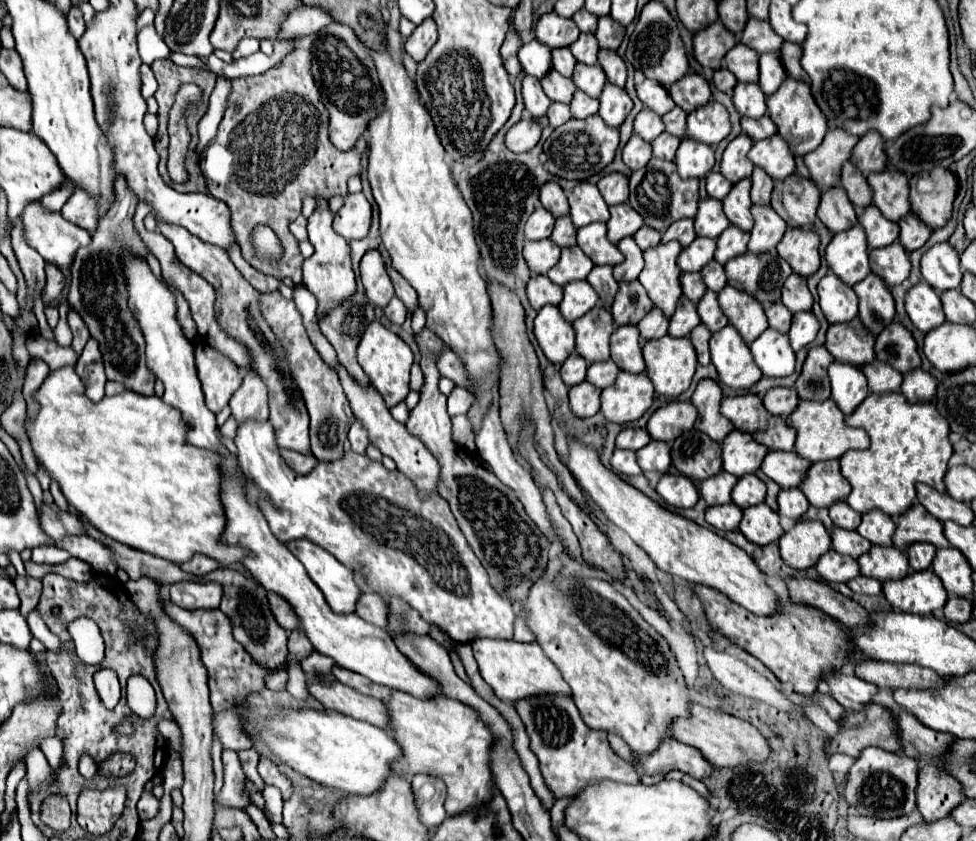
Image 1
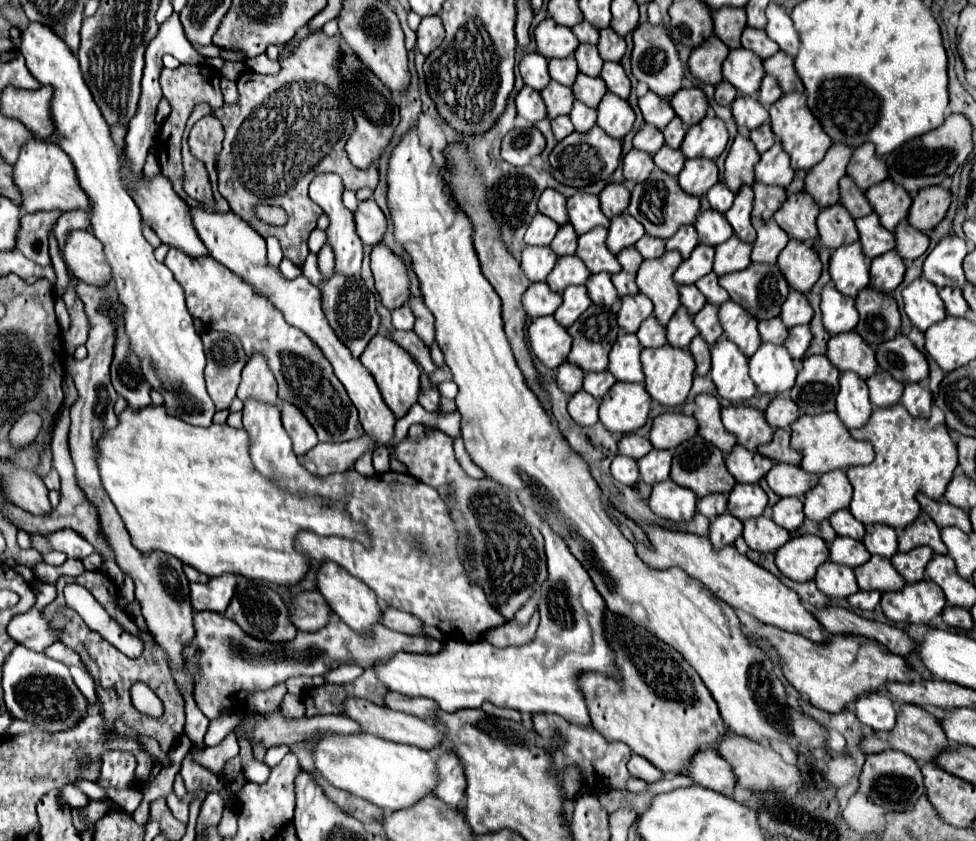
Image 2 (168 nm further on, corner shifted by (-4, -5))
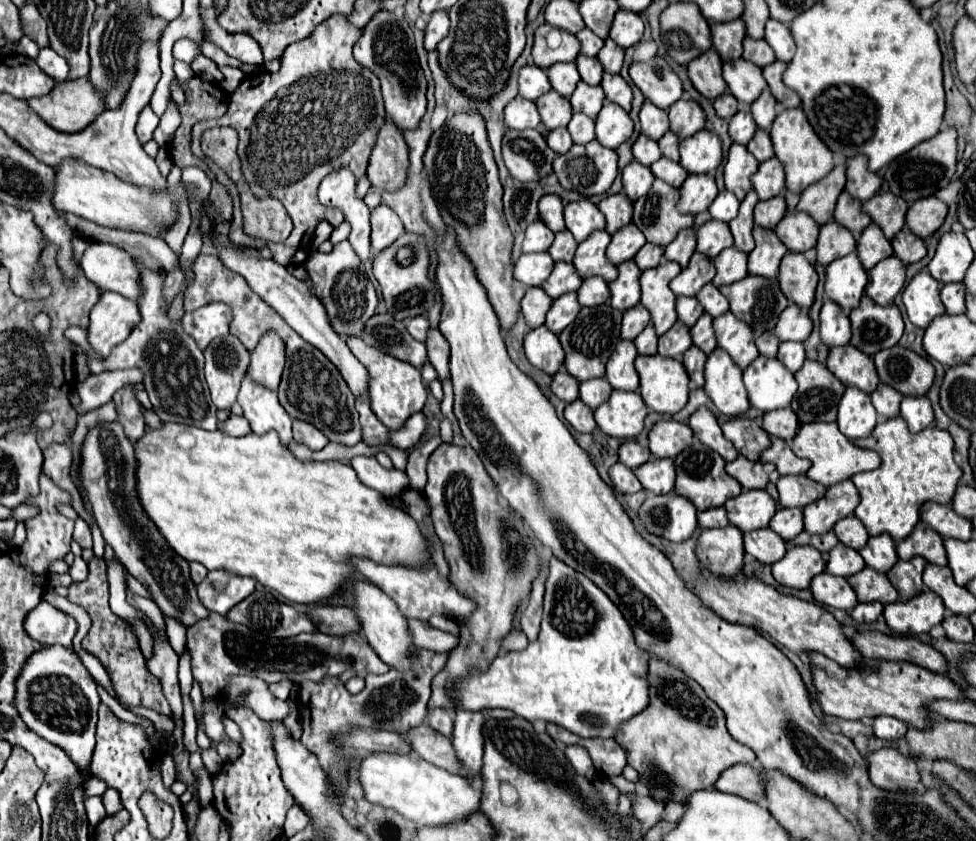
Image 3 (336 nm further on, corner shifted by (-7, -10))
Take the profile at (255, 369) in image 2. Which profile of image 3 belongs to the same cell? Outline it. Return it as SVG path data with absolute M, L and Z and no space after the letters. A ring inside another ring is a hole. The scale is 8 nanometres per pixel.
M275 331L263 333L257 347L251 351L249 375L269 389L277 389L285 365L285 345Z

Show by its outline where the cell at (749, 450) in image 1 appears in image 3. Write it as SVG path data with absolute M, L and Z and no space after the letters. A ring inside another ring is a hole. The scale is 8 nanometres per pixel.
M739 455L735 461L727 463L727 473L735 477L743 489L765 489L769 483L769 473L775 469L769 463L759 461L747 461L743 455Z

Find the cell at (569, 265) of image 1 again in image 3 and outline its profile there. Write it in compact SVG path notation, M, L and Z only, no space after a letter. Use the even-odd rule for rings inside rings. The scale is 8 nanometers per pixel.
M555 263L555 269L541 287L551 299L557 299L569 291L577 291L581 287L581 277L577 277L571 263Z

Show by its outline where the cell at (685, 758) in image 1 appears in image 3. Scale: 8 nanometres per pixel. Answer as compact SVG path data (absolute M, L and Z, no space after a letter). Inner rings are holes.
M735 765L725 769L715 787L723 793L735 793L743 799L759 803L761 807L767 805L761 771L753 765Z

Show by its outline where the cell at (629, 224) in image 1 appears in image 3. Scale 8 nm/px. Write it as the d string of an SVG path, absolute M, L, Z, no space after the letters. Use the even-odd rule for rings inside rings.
M633 223L625 225L611 237L611 243L607 247L607 259L613 265L631 261L643 245L645 245L645 235Z

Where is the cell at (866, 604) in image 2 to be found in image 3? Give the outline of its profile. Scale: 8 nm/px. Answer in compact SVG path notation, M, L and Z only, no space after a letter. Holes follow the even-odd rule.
M859 603L853 611L851 611L851 617L857 621L857 623L873 623L879 615L883 613L883 605L881 603Z

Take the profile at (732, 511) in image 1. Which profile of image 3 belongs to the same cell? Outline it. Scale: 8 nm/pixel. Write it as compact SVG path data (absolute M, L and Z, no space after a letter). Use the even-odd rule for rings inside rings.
M735 525L707 529L699 535L695 555L701 569L715 577L737 577L743 569L743 535Z

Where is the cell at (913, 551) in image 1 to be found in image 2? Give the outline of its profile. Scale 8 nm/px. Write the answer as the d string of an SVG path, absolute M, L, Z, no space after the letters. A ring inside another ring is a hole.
M920 546L920 548L914 548L910 552L898 552L892 558L892 564L906 578L906 582L912 584L912 582L918 582L918 580L926 578L926 566L928 566L928 560L932 556L934 556L932 548Z

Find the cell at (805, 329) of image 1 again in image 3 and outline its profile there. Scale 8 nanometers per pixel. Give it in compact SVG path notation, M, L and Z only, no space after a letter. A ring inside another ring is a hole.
M781 343L779 345L779 353L777 353L777 359L791 371L791 373L797 373L801 367L803 367L803 361L805 361L805 349L803 349L803 343Z

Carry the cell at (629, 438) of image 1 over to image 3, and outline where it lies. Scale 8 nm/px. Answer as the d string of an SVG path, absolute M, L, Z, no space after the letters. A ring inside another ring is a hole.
M625 441L619 447L619 463L623 463L629 469L637 469L645 461L651 459L651 453L647 447L641 447L637 441Z

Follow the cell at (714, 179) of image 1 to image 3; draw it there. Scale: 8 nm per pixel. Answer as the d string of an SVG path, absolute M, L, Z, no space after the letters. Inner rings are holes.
M721 191L721 193L715 197L715 201L711 203L709 213L711 213L713 219L729 223L729 221L737 215L737 209L739 209L737 197L735 197L733 193L729 193L729 191Z

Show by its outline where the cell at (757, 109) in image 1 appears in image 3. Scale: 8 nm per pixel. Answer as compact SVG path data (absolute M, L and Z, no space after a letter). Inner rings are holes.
M739 111L735 113L735 117L729 121L729 137L735 141L735 143L741 143L741 145L747 145L753 137L753 133L757 131L757 125L751 117L751 113L745 113L745 111Z

